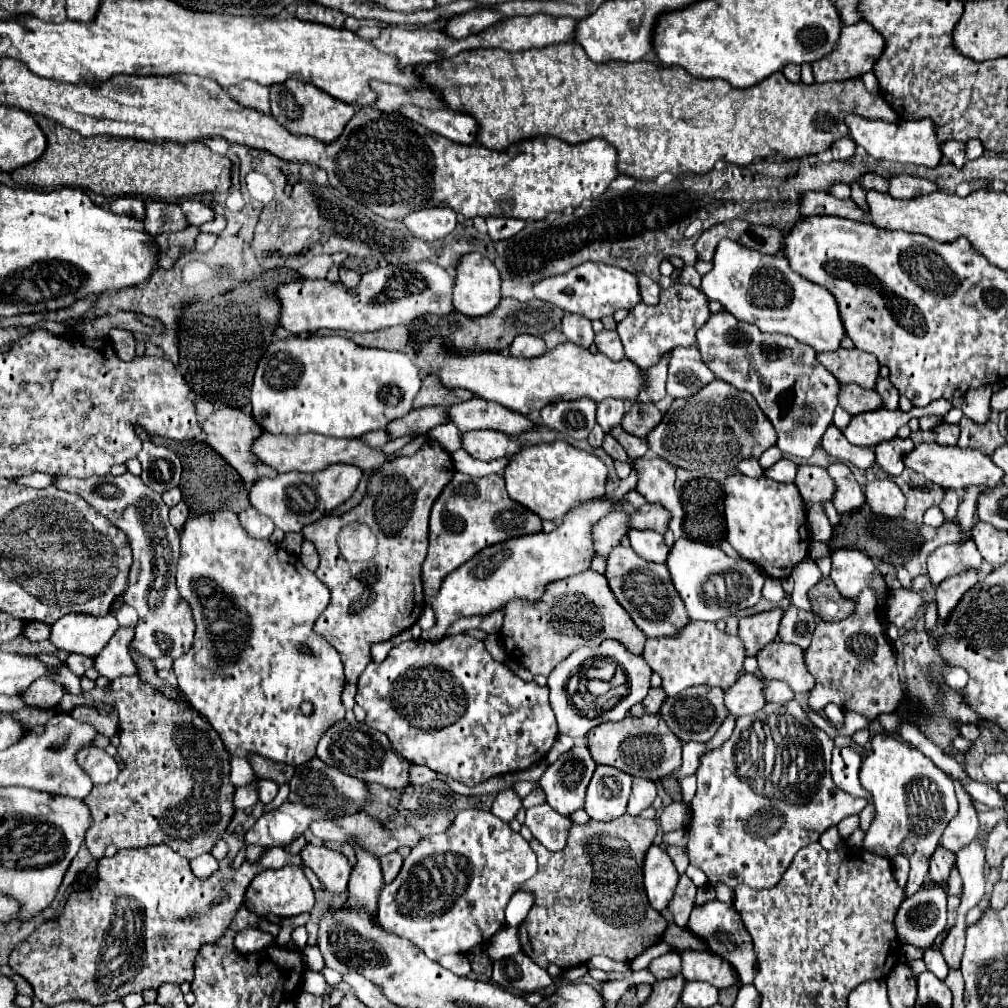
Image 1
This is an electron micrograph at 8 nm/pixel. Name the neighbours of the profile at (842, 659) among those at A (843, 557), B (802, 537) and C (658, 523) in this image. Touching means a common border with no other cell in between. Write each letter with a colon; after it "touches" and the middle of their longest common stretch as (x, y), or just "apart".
A: touches (875, 597)
B: apart
C: apart

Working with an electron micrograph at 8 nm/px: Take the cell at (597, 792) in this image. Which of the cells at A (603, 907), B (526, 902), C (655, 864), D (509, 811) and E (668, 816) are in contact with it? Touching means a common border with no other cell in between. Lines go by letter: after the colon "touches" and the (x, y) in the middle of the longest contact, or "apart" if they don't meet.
A: touches (608, 820)
B: apart
C: apart
D: apart
E: apart

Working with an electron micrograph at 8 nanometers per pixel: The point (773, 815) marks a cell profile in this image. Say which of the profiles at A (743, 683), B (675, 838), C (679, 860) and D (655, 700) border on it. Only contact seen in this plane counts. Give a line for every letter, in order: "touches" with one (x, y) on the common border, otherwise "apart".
A: touches (745, 715)
B: touches (688, 837)
C: touches (687, 855)
D: apart

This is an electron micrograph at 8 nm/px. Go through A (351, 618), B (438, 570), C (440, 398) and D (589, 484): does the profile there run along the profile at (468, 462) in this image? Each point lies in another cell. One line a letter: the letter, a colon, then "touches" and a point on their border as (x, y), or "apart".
A: touches (453, 463)
B: touches (476, 476)
C: apart
D: touches (505, 466)

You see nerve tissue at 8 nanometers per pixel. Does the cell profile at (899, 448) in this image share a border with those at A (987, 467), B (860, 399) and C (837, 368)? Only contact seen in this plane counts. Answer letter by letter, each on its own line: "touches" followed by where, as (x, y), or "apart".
A: touches (905, 455)
B: apart
C: apart

